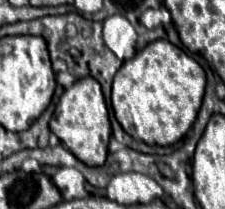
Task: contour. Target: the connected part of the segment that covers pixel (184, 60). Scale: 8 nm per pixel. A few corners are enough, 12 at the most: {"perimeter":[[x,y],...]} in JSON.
{"perimeter":[[169,40],[123,62],[123,130],[169,146],[193,126],[203,68]]}

